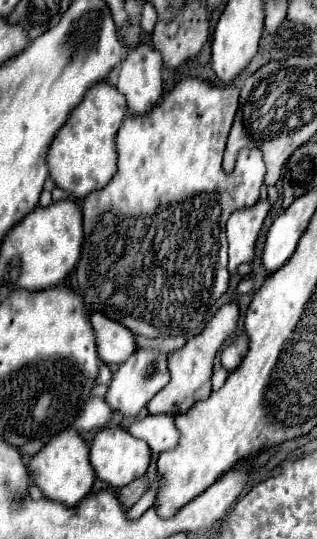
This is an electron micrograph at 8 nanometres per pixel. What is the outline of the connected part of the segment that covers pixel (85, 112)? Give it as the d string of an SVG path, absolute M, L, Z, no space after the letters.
M102 81L92 85L92 89L88 89L84 101L76 105L76 109L70 113L68 121L56 133L48 149L46 157L48 173L60 189L68 191L76 199L84 199L88 193L108 185L108 181L116 173L114 137L124 117L126 117L126 99L116 87Z

